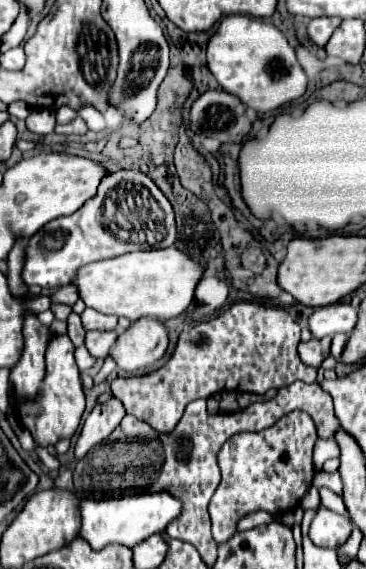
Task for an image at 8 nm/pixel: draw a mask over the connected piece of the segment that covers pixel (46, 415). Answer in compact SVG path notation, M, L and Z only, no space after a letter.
M68 335L62 337L52 337L50 347L46 349L46 377L42 385L42 395L34 403L36 413L26 413L26 425L30 425L30 433L34 441L42 447L56 445L60 439L70 439L82 419L86 401L84 401L84 389L80 381L78 367L74 363L74 345L68 339Z

